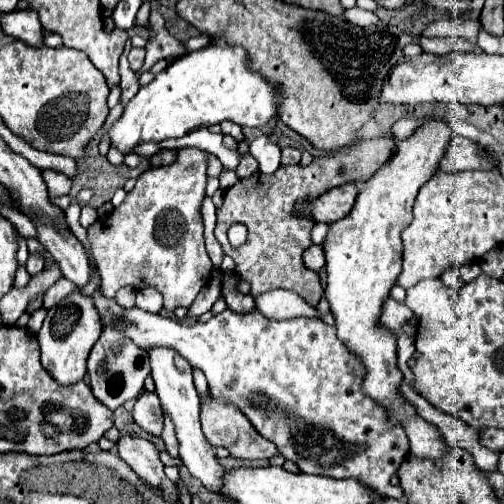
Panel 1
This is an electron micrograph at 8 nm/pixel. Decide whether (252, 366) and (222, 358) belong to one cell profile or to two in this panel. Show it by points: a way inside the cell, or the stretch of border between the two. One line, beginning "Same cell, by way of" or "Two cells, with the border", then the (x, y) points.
Same cell, by way of (242, 366), (233, 358)

